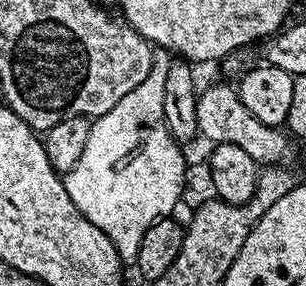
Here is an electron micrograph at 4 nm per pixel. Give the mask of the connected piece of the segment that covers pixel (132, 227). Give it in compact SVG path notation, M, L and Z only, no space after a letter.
M155 50L152 57L152 69L148 69L148 77L128 93L128 97L120 97L108 113L97 116L90 124L88 145L84 145L84 153L80 153L80 161L65 172L64 182L68 189L68 197L76 201L76 209L96 225L96 229L104 229L118 250L118 256L124 261L134 261L140 250L140 241L144 233L158 219L173 216L174 206L182 199L182 190L186 187L186 159L182 156L183 148L168 133L168 125L164 121L164 81L168 77L168 69L172 62L171 52Z

